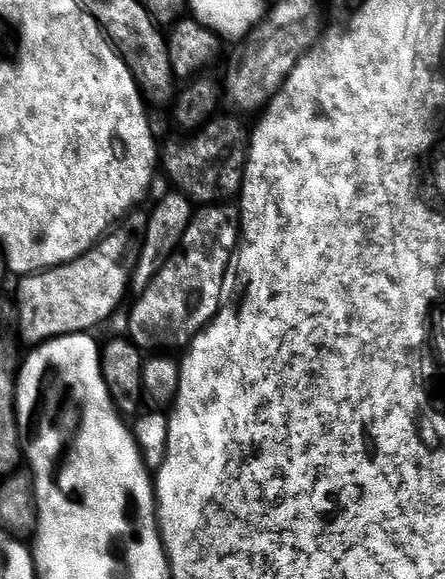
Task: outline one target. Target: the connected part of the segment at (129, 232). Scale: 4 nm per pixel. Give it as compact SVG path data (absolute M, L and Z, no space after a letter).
M135 209L122 219L113 232L86 254L63 266L39 270L21 279L16 297L16 334L33 348L69 334L94 332L118 310L131 289L134 269L142 251L142 238L148 228L149 213Z

